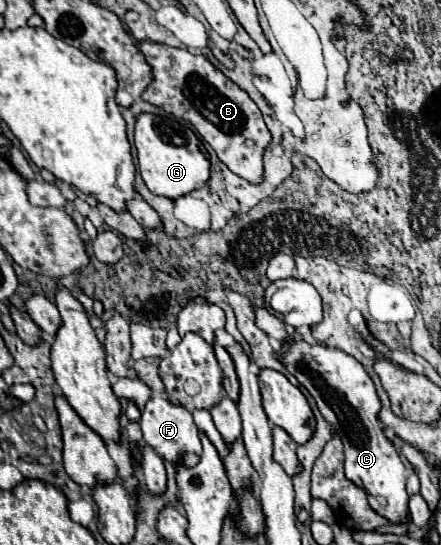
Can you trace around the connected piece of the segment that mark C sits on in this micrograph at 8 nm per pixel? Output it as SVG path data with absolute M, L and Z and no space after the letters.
M292 335L292 345L282 345L278 351L280 361L286 369L300 381L302 387L314 397L322 417L334 427L344 443L344 473L346 477L362 487L368 493L370 507L388 519L394 525L402 525L408 521L408 493L406 493L406 467L402 463L400 453L386 439L382 427L378 425L380 399L370 375L364 367L350 355L340 349L330 347L312 347L300 337Z

